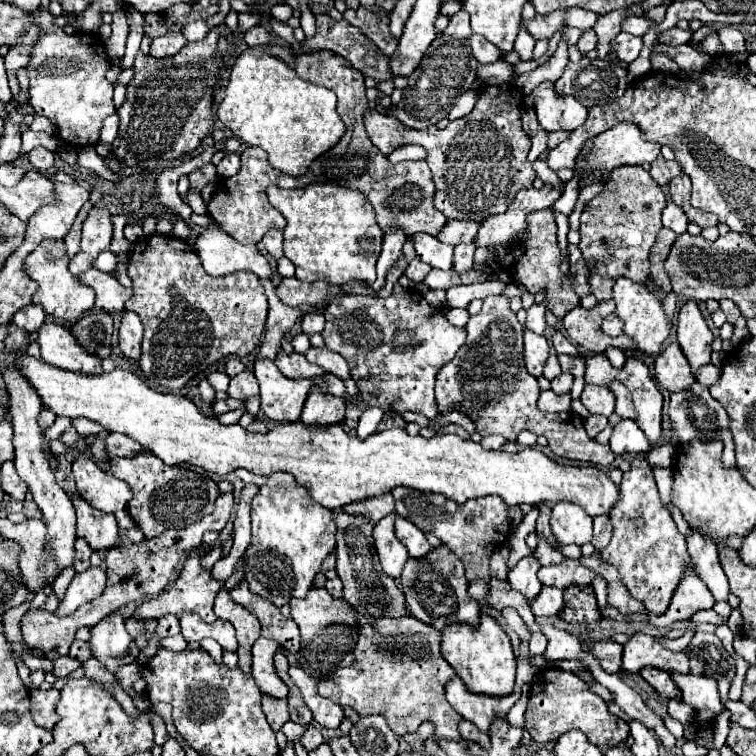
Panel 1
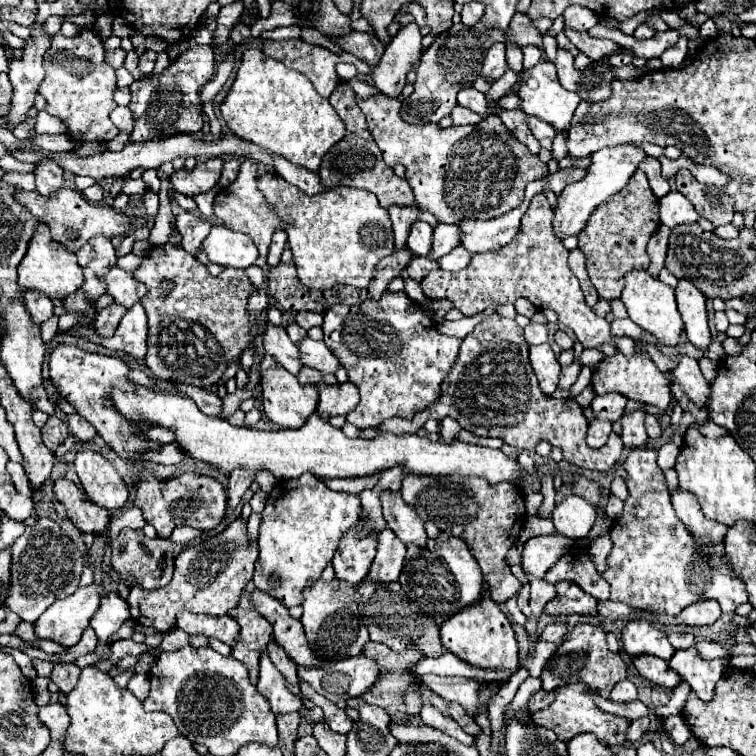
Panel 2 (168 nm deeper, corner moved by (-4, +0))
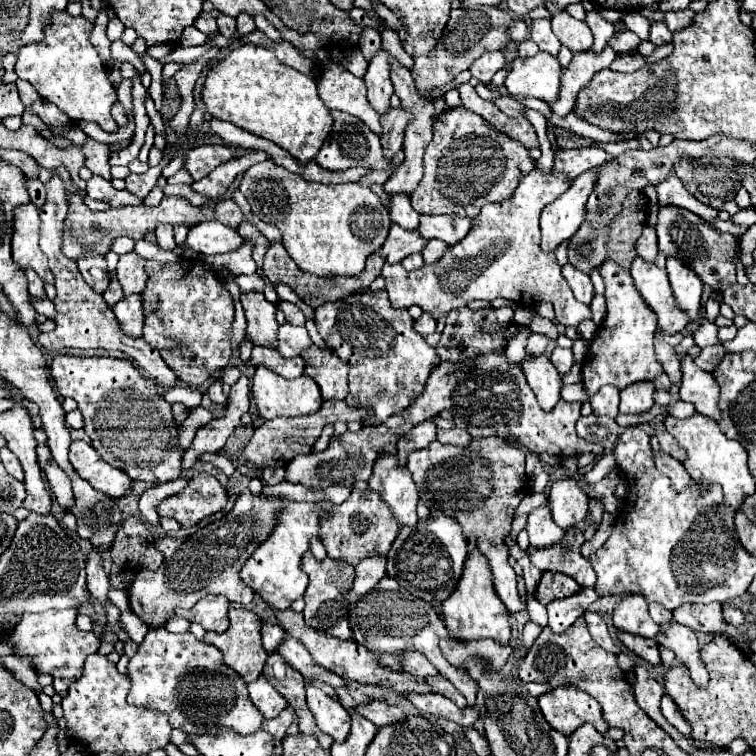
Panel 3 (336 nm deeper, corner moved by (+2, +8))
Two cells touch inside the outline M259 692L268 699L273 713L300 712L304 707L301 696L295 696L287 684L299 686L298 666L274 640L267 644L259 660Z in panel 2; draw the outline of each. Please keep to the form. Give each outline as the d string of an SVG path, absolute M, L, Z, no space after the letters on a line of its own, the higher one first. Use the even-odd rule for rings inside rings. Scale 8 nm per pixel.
M272 640L267 644L266 650L273 665L275 665L281 674L283 674L283 677L285 677L286 683L292 686L299 686L300 679L297 675L298 666L287 656L283 648Z
M267 650L262 651L259 660L259 678L256 684L259 692L268 699L273 713L300 712L304 707L301 696L295 696L287 688L285 677L273 665Z

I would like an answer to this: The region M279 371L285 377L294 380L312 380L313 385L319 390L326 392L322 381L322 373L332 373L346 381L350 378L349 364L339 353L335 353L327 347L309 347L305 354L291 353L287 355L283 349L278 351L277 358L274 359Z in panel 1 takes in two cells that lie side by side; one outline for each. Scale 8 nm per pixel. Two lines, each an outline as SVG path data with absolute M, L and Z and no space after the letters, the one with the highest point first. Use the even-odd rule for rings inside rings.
M311 346L305 351L304 355L309 363L322 367L324 372L336 375L342 381L350 378L349 364L339 353L331 351L327 347L317 348Z
M280 348L277 358L274 360L277 367L279 367L279 371L281 371L285 377L294 380L312 380L313 385L319 387L319 390L326 392L322 381L322 373L324 373L322 367L309 363L304 354L294 352L287 355L287 353Z

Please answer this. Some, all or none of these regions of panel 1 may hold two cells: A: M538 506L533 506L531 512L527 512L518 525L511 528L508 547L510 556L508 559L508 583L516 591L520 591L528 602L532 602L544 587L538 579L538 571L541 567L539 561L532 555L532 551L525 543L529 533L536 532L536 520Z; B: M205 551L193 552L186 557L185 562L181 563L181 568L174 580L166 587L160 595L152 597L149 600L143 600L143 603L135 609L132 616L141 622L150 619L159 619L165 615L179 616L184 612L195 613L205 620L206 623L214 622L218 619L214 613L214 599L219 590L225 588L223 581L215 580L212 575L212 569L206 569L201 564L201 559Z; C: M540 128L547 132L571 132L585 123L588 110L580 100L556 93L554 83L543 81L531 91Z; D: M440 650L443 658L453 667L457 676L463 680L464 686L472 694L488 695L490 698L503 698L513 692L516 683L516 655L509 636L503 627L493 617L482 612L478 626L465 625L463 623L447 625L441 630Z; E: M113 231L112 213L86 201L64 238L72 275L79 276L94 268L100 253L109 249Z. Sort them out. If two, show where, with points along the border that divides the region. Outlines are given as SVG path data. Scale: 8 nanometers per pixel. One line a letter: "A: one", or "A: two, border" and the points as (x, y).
A: two, border (531, 554), (523, 556), (508, 570)
B: one
C: one
D: one
E: two, border (93, 205), (82, 222), (79, 250), (70, 258)

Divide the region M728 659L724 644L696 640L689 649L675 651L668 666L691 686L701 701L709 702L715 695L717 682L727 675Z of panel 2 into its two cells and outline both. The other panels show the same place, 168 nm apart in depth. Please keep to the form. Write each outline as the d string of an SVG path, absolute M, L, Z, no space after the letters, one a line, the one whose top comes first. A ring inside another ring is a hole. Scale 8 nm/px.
M698 641L695 645L696 651L704 661L710 661L713 659L729 659L727 653L725 653L724 644L716 643L713 641Z
M692 646L675 651L668 666L691 686L701 701L709 702L715 695L717 682L727 675L730 663L728 659L720 658L704 661L699 657L696 647Z

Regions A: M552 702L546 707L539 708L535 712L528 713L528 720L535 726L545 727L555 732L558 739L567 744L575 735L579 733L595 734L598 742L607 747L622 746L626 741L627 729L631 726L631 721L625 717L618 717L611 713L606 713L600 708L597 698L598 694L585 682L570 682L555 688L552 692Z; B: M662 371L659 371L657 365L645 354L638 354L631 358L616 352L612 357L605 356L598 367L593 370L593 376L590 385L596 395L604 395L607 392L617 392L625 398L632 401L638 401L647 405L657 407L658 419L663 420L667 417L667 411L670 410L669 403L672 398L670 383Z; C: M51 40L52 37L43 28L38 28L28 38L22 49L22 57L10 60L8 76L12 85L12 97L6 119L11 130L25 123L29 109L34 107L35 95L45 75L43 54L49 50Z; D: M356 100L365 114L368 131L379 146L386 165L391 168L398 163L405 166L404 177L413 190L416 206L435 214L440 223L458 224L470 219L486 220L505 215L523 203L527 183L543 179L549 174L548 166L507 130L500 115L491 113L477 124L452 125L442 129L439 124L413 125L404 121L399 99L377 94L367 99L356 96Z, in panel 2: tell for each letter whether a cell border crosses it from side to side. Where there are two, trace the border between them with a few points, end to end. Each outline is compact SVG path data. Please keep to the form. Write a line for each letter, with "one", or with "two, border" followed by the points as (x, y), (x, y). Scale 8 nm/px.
A: one
B: one
C: one
D: one

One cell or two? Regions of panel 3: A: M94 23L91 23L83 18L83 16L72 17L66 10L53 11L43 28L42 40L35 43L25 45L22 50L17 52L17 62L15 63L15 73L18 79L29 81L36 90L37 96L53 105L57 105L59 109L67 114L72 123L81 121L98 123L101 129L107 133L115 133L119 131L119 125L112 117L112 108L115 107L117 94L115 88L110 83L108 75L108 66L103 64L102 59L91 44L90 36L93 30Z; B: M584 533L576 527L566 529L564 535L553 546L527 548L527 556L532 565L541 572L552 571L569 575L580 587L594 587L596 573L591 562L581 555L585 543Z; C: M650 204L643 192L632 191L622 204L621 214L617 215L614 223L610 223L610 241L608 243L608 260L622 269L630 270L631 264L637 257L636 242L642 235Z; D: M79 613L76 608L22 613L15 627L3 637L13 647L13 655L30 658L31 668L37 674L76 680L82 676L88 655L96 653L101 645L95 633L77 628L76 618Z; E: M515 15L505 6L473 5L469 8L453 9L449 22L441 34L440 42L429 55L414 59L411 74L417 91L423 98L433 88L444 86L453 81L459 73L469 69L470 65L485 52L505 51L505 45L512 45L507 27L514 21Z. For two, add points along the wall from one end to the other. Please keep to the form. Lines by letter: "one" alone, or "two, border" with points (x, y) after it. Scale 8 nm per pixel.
A: one
B: one
C: one
D: one
E: one

